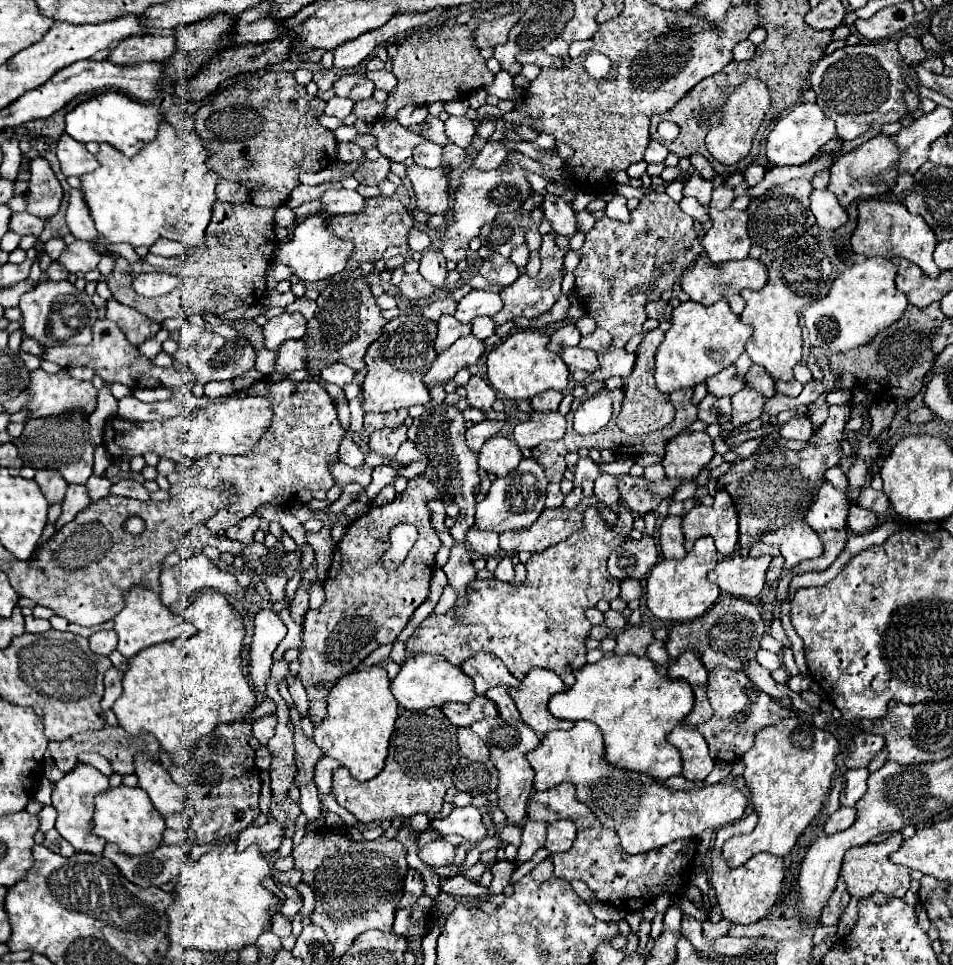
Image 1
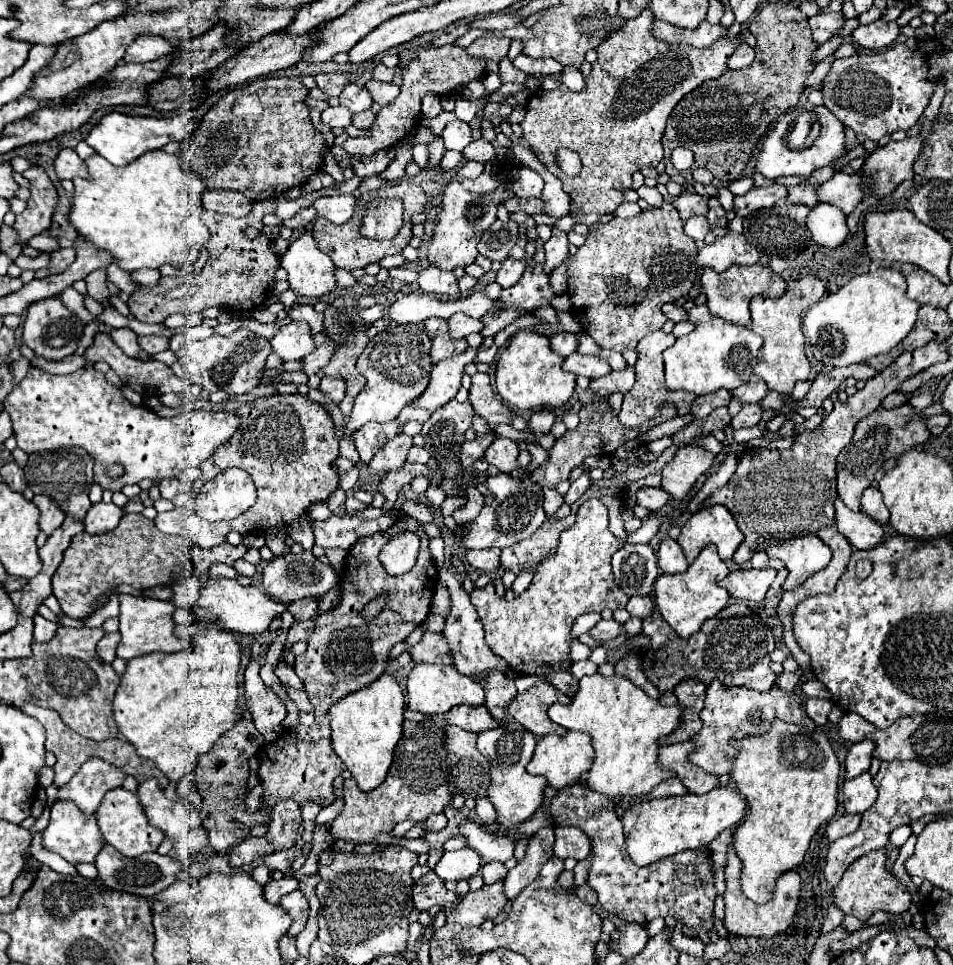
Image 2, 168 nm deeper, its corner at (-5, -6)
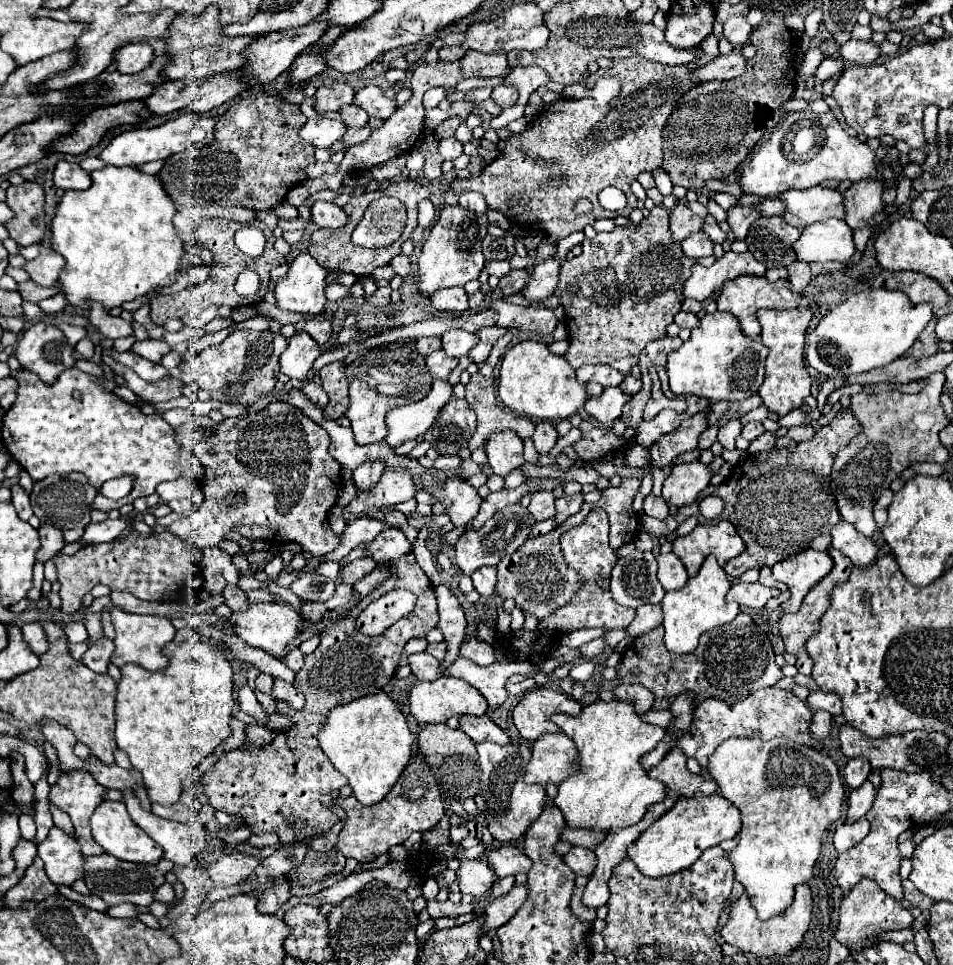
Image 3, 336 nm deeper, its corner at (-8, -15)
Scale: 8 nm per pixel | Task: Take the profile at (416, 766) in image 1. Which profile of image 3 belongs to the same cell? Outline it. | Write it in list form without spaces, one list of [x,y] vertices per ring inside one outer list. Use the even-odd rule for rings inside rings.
[[[414,757],[408,763],[398,783],[380,803],[372,807],[364,807],[350,795],[350,797],[338,799],[338,805],[346,811],[348,819],[344,821],[336,847],[344,857],[354,857],[358,863],[368,863],[376,859],[378,855],[384,855],[390,847],[404,843],[414,831],[424,833],[436,827],[446,813],[446,803],[440,799],[440,791],[434,781],[434,775],[428,763],[420,757]]]

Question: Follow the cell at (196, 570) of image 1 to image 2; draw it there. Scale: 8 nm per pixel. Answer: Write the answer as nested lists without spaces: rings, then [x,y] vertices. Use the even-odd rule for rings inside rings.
[[[209,578],[207,584],[199,592],[199,600],[193,606],[195,614],[203,620],[215,620],[229,632],[243,632],[243,634],[259,634],[267,632],[269,624],[275,616],[283,614],[285,606],[281,602],[271,600],[255,586],[241,586],[237,580],[231,578]]]

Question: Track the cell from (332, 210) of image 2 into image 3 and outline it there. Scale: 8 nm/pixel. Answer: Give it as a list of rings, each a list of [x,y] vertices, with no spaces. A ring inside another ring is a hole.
[[[316,201],[310,207],[310,213],[312,213],[312,223],[316,227],[338,229],[338,227],[344,227],[344,223],[348,221],[342,207],[334,205],[334,203],[328,203],[328,201]]]

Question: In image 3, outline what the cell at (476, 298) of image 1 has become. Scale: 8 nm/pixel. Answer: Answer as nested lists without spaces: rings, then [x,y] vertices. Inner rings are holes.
[[[450,329],[442,335],[442,349],[446,351],[446,355],[452,355],[452,357],[468,355],[468,351],[474,345],[476,345],[476,335],[462,329]]]

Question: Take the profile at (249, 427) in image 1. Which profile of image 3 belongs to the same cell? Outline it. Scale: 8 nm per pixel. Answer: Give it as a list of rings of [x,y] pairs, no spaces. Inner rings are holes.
[[[66,369],[58,381],[48,387],[36,373],[18,371],[18,399],[2,419],[2,445],[30,473],[34,481],[48,475],[68,475],[72,471],[84,473],[92,487],[100,489],[104,481],[122,475],[132,475],[134,487],[128,497],[112,501],[96,495],[92,509],[110,511],[138,497],[152,495],[156,485],[180,477],[180,449],[174,443],[172,427],[158,415],[142,415],[138,405],[130,405],[104,391],[96,377],[78,369]]]

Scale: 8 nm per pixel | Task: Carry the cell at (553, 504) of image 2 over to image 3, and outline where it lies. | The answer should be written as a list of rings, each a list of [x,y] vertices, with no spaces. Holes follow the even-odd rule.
[[[550,491],[534,493],[528,505],[528,513],[532,515],[534,521],[544,521],[554,517],[554,495]]]

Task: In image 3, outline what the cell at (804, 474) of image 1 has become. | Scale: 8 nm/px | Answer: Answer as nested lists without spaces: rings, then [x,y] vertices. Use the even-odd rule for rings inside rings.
[[[842,409],[826,427],[816,431],[814,439],[798,443],[794,451],[774,447],[772,451],[748,455],[732,467],[732,477],[708,489],[726,503],[720,519],[730,521],[746,543],[746,551],[724,565],[726,575],[738,579],[748,569],[772,567],[808,547],[816,551],[830,547],[830,529],[840,521],[840,515],[828,487],[828,475],[836,451],[846,447],[858,433],[860,423],[856,423],[850,409]]]

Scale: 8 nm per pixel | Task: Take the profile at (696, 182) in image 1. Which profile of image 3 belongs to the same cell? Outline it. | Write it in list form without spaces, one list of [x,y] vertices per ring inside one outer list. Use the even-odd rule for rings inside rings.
[[[676,205],[670,209],[670,233],[676,243],[682,243],[690,233],[700,231],[704,225],[704,219],[694,215],[688,207]]]

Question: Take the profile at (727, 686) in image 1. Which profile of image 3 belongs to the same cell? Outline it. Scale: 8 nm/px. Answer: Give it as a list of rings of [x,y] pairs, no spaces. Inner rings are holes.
[[[776,687],[760,689],[736,705],[726,705],[724,701],[706,699],[694,709],[692,727],[682,735],[678,747],[686,753],[686,757],[694,757],[702,769],[706,767],[708,757],[716,751],[716,747],[728,737],[758,737],[764,741],[772,737],[788,737],[796,743],[804,743],[820,749],[822,745],[812,741],[810,721],[812,721],[810,707],[806,707],[792,691],[782,691]]]

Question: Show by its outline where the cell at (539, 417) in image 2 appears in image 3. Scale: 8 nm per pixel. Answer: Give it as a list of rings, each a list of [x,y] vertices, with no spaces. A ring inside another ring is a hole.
[[[540,421],[540,423],[536,425],[536,431],[534,431],[534,435],[532,435],[532,441],[534,441],[534,447],[536,447],[536,451],[538,451],[540,455],[548,453],[548,451],[556,445],[556,439],[558,439],[558,433],[556,433],[556,429],[552,427],[552,423]]]

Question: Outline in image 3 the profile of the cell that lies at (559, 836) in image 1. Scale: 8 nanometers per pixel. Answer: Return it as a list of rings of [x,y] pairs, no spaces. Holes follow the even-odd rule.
[[[574,845],[572,851],[564,855],[564,861],[576,875],[584,875],[584,877],[590,877],[592,871],[596,869],[596,853],[586,847]]]

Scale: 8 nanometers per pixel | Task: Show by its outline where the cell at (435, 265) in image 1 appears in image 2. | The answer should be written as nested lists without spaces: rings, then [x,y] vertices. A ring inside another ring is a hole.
[[[429,266],[419,272],[419,288],[425,294],[443,294],[443,296],[459,296],[457,278],[453,272],[439,270]]]

